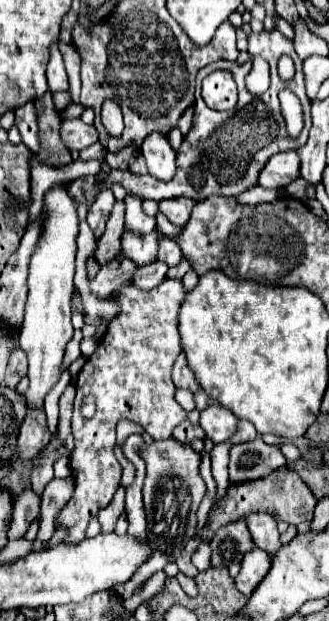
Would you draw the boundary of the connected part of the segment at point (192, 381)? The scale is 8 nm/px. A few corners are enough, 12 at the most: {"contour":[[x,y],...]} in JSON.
{"contour":[[180,352],[172,380],[176,388],[200,390],[194,372],[188,368],[184,352]]}

